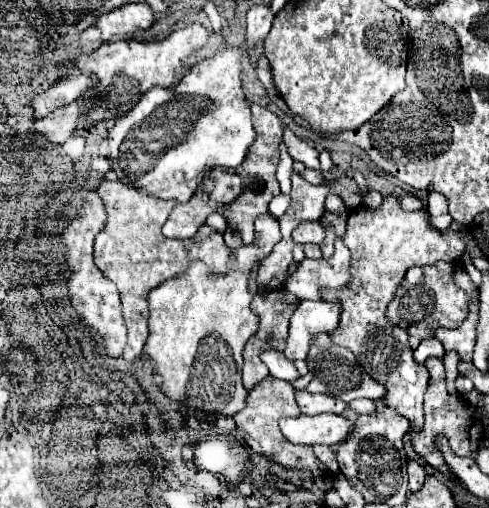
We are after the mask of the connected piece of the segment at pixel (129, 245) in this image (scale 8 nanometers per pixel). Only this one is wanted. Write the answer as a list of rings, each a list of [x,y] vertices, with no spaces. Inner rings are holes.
[[[102,181],[98,195],[104,201],[108,221],[104,231],[96,237],[94,243],[94,263],[96,267],[116,283],[120,291],[124,323],[128,327],[128,345],[122,353],[126,361],[134,361],[142,355],[146,337],[148,337],[148,293],[166,279],[182,275],[194,259],[200,259],[208,265],[212,275],[226,275],[232,251],[226,247],[222,233],[208,227],[206,223],[198,229],[192,239],[168,239],[162,235],[162,225],[174,209],[172,201],[150,197],[144,191],[138,191],[120,181]]]

